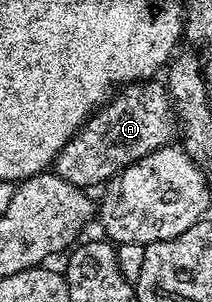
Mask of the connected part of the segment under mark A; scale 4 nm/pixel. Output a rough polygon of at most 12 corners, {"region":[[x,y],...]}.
{"region":[[159,79],[122,86],[55,156],[84,191],[172,144]]}

